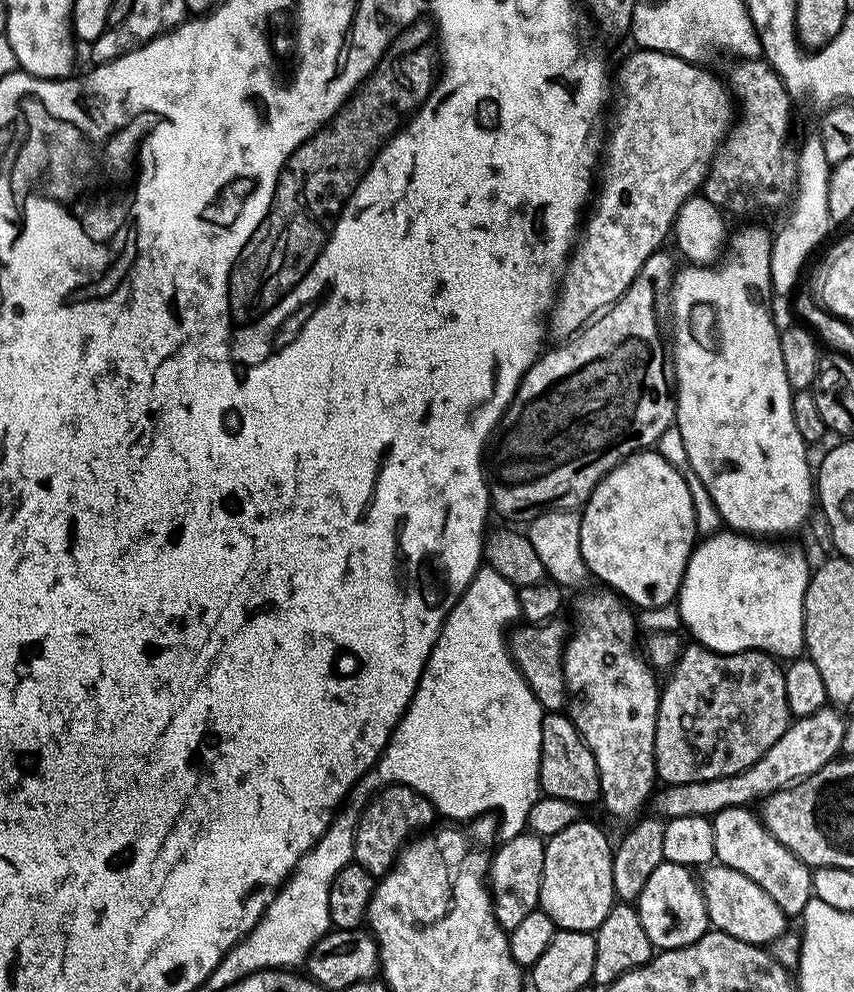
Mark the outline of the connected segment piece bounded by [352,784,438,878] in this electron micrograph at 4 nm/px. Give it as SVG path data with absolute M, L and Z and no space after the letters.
M390 784L380 789L360 813L356 833L352 836L352 858L361 864L371 876L381 877L388 873L400 849L417 834L433 827L438 813L425 796L405 784Z

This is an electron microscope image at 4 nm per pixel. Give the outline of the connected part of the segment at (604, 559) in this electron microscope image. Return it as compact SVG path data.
M654 450L636 452L611 468L600 479L580 512L580 549L589 573L597 576L601 585L607 586L629 605L640 610L671 604L677 599L688 559L697 543L694 502L690 502L690 490L682 474L678 474L678 470L674 470L674 466L670 466L670 462L666 462L666 458Z

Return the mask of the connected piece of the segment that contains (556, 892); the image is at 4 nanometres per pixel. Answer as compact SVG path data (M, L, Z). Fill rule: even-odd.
M581 818L570 826L566 826L566 830L558 830L558 834L547 837L544 846L544 861L542 862L542 890L540 891L540 908L551 920L556 923L557 929L565 928L566 930L578 930L579 932L595 933L600 927L600 923L606 918L606 914L610 914L614 903L616 891L614 890L614 882L612 881L612 854L614 851L613 841L608 841L608 836L596 824L591 824L587 818Z

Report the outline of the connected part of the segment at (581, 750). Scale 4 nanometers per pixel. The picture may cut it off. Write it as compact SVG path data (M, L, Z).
M549 712L542 718L540 790L545 796L562 798L581 806L600 800L600 775L594 754L564 712Z

